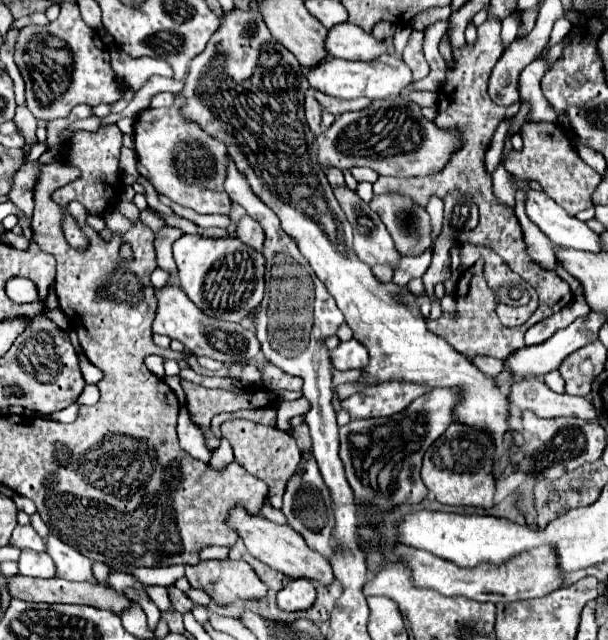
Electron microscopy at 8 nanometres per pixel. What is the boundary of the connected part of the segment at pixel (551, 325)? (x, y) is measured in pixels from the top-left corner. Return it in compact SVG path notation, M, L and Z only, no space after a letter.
M575 298L569 306L565 306L563 310L559 310L557 314L537 322L535 326L531 326L525 334L525 344L531 346L531 344L539 344L539 342L545 342L547 338L551 338L557 330L565 328L567 324L571 324L573 320L577 320L579 316L585 316L587 312L587 304L583 298Z

